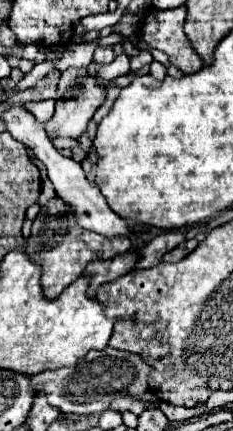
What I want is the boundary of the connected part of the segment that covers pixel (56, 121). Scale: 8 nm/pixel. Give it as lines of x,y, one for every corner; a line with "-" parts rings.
75,67
65,69
61,73
61,81
59,81
59,89
57,89
55,115
45,123
49,139
53,139
53,137
77,139
85,131
87,123
93,119
95,111
103,105
105,97
107,97
107,89
99,83
97,75
87,75
85,67
81,67
81,69
75,69

